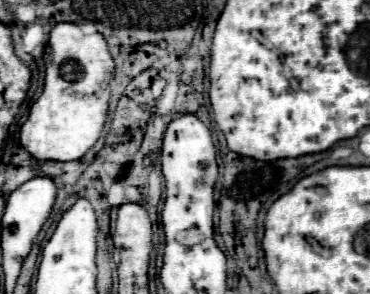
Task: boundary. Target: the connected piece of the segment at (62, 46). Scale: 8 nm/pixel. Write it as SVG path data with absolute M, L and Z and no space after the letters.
M58 23L44 51L44 91L20 127L20 145L38 161L78 161L100 137L110 101L114 61L102 35L86 35L74 23Z

